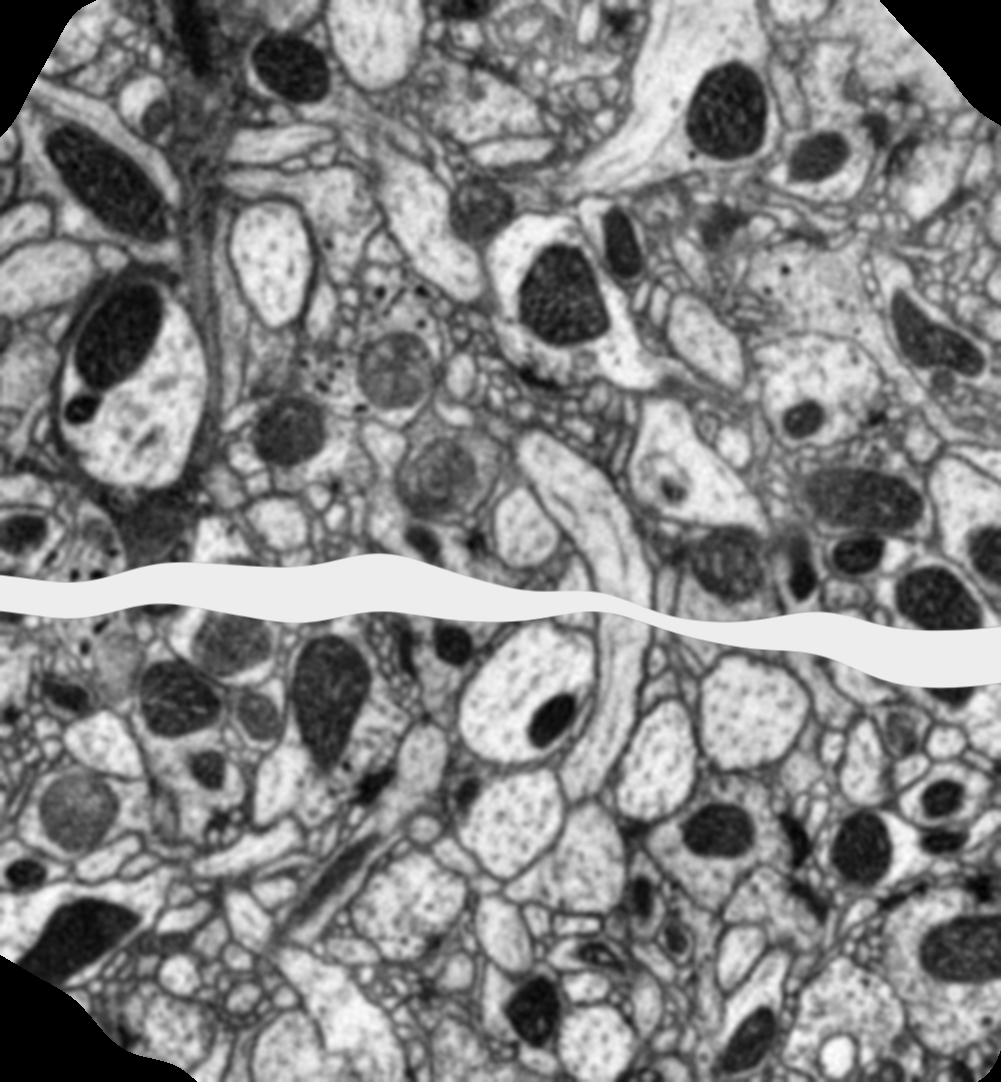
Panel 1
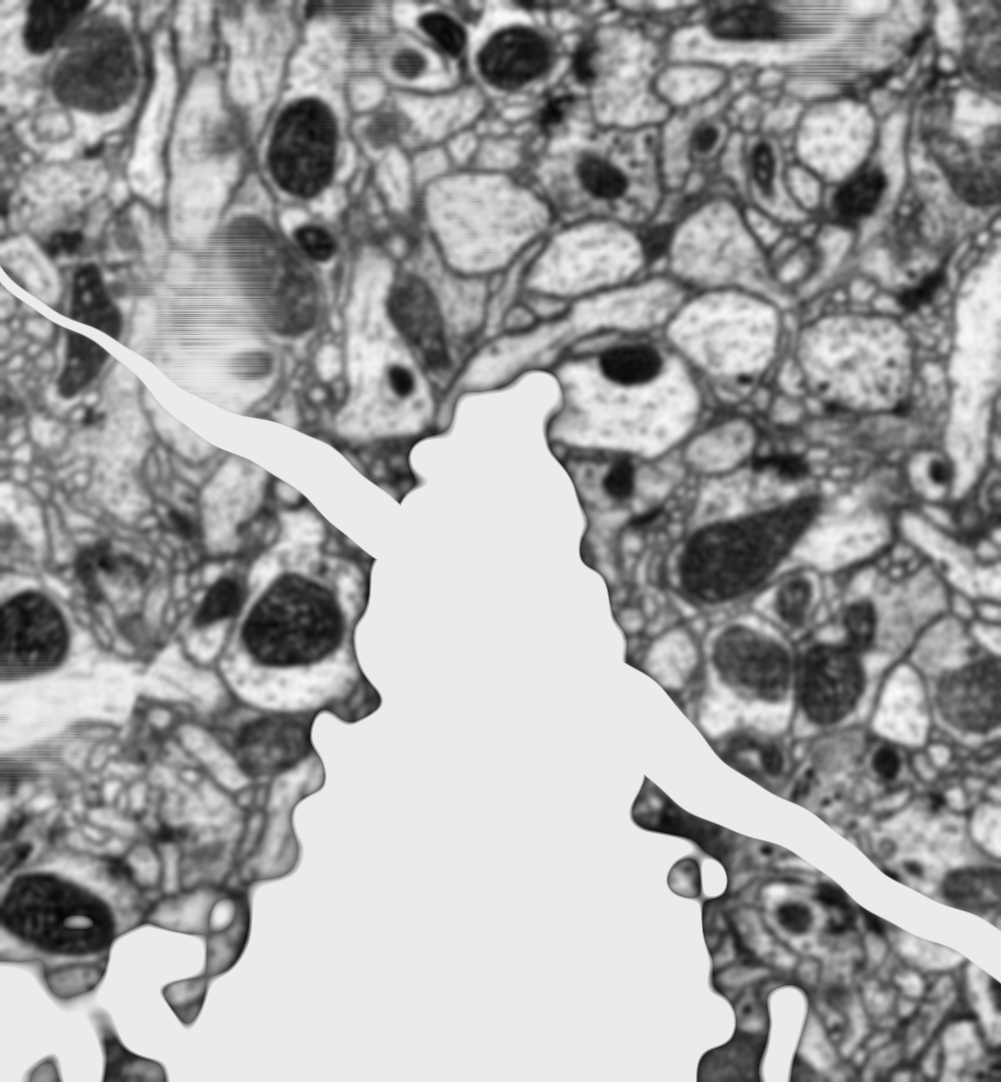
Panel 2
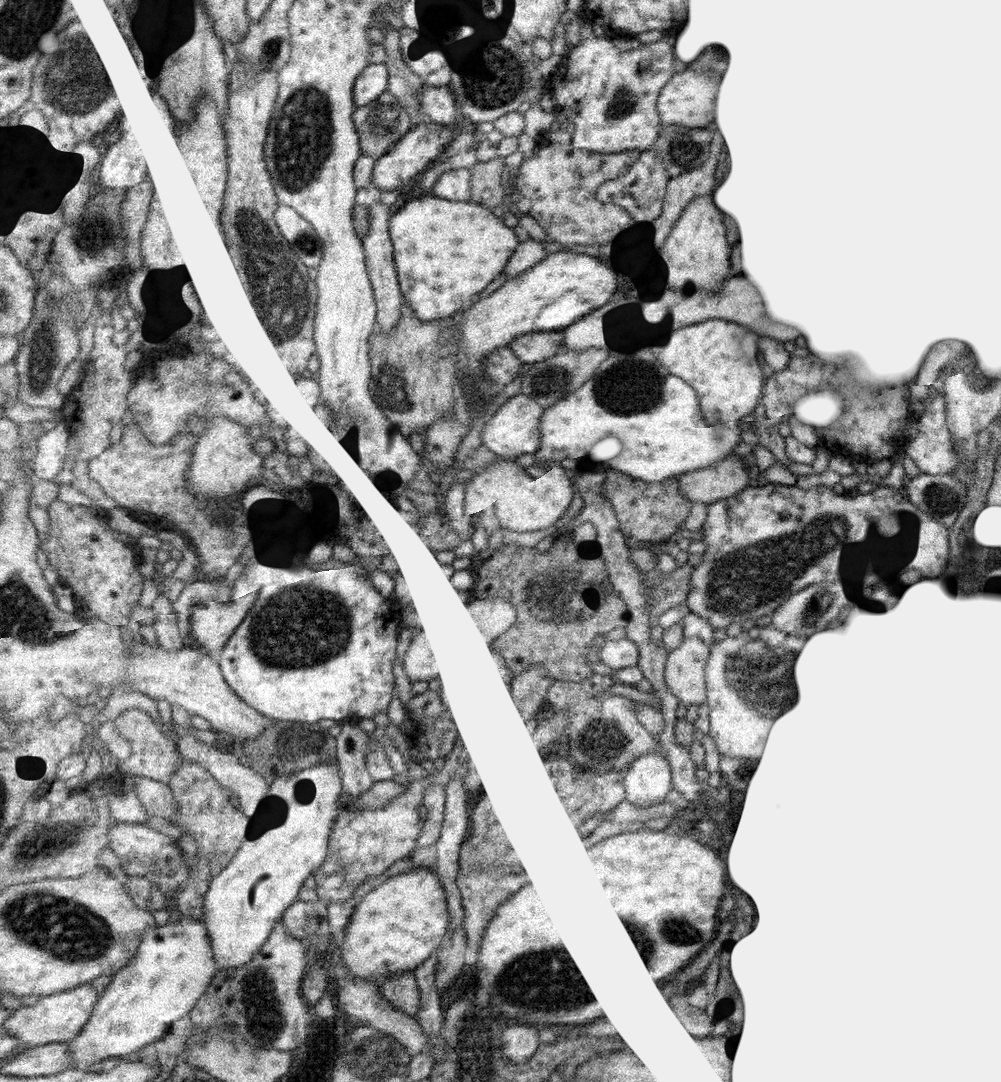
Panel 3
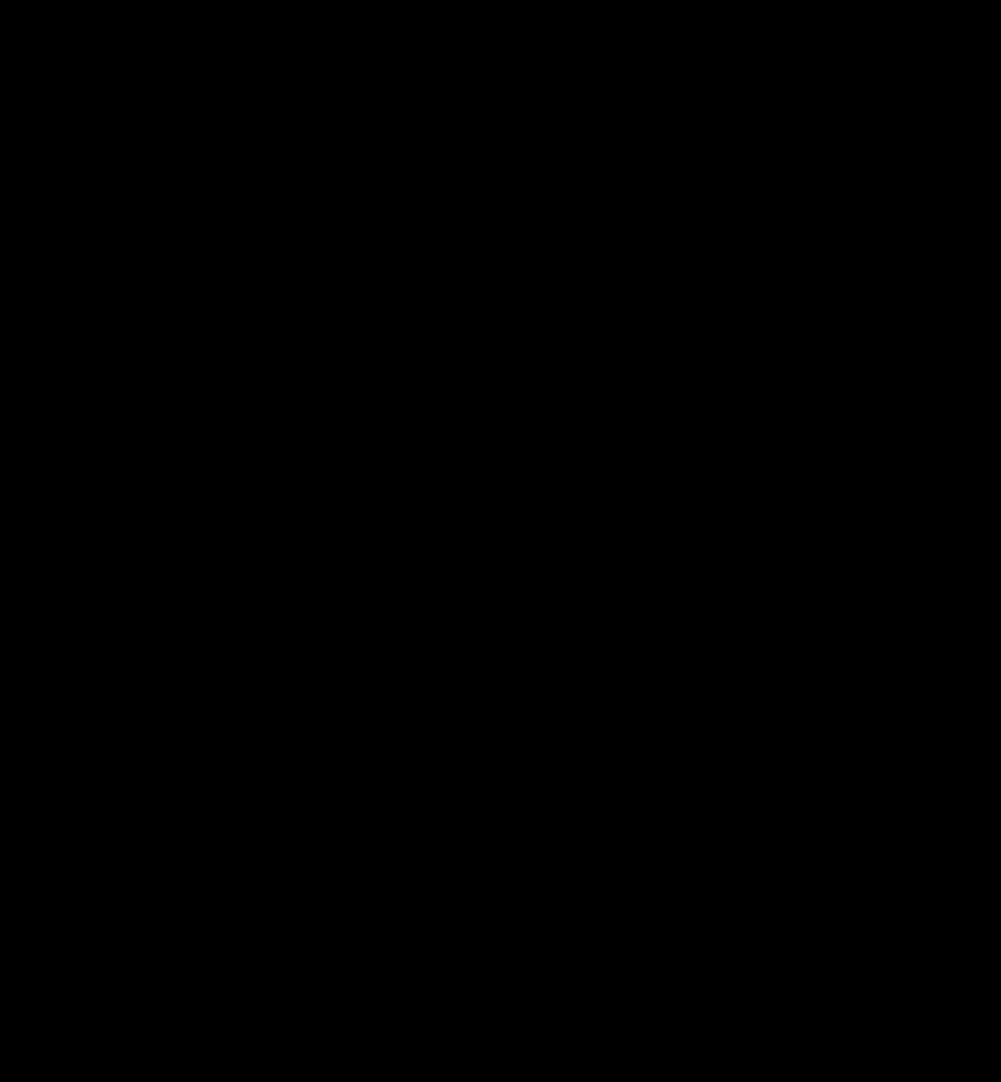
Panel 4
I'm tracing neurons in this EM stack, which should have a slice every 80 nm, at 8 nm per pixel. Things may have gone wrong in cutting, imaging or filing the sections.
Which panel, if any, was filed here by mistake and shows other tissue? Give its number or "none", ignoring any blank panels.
none

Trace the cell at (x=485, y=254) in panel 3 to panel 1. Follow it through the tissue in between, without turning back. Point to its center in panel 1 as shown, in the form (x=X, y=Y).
(x=748, y=712)

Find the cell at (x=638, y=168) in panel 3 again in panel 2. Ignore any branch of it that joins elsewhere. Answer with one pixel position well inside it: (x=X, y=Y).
(x=675, y=161)

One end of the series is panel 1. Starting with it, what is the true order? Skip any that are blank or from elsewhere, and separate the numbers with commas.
1, 2, 3

